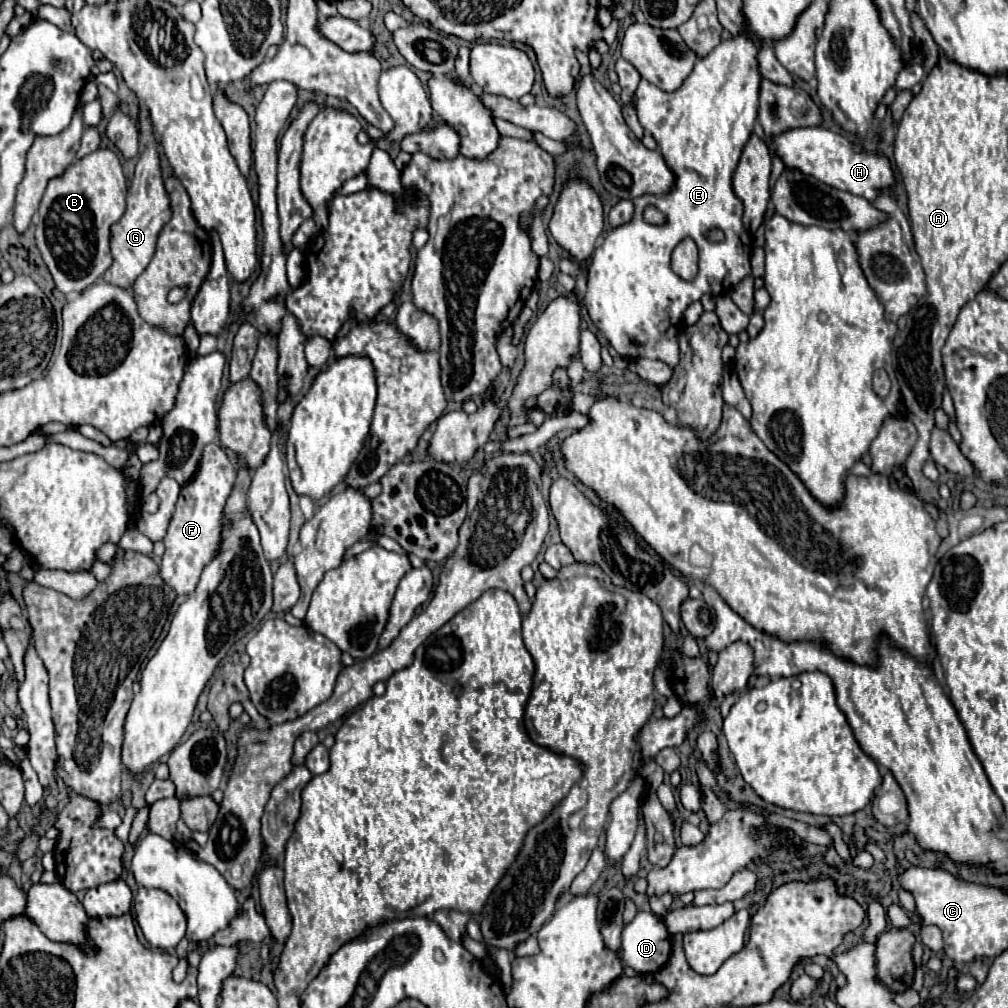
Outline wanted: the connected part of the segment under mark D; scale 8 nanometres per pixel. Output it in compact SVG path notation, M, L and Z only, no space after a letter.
M636 913L622 931L622 959L638 975L656 973L670 957L672 941L662 917Z

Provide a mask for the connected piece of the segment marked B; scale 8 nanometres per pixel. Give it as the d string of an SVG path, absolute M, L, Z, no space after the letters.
M110 149L90 153L70 165L62 177L48 183L38 209L36 245L58 291L64 295L80 293L106 273L112 265L110 227L120 221L124 211L126 179L118 155Z

